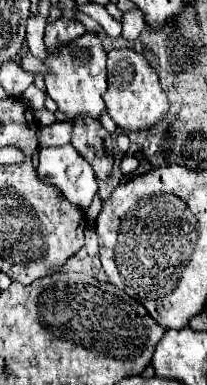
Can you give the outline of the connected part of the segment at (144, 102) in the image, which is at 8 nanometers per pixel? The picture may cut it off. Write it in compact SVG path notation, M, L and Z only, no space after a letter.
M112 49L108 53L108 91L104 93L104 103L112 121L126 131L148 131L166 117L170 107L156 71L142 55L130 49Z

